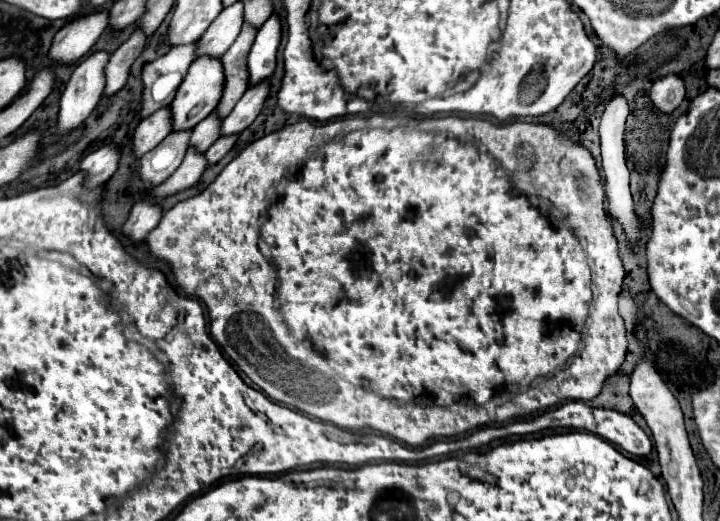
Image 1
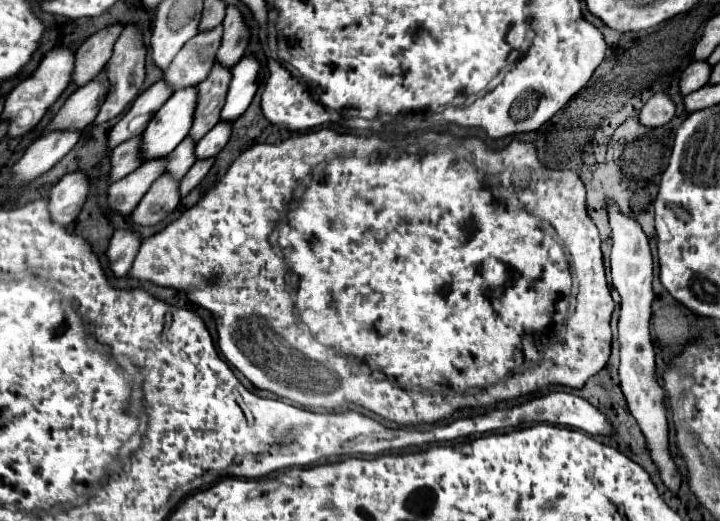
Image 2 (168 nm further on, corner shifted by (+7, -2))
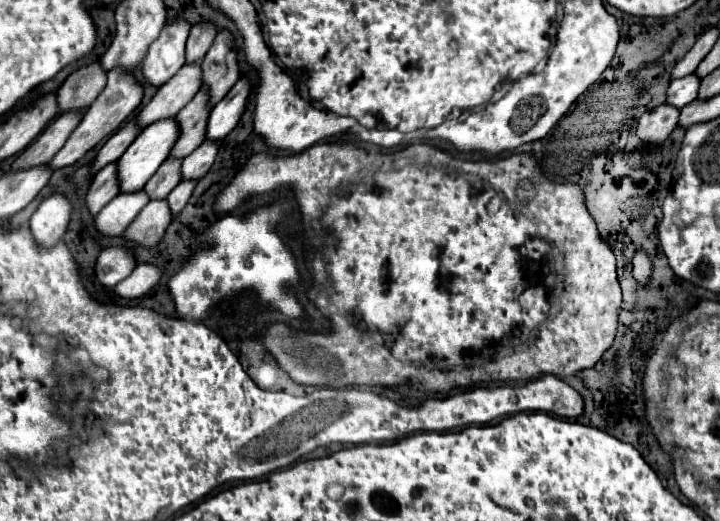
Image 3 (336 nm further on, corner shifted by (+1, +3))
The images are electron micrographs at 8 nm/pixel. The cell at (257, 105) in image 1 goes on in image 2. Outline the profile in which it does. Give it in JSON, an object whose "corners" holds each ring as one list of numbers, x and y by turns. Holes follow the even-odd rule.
{"corners":[[218,122,200,142,196,142,196,148,194,148,196,160,214,158,226,146,226,142,230,138,230,128,232,128,232,124]]}

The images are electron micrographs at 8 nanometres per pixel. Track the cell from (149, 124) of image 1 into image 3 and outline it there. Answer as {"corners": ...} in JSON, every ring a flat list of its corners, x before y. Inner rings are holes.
{"corners":[[116,161,112,165,102,167,96,173,96,177,90,185,90,191,86,195,86,205,94,217,108,201,112,201,118,195,118,177,114,177,114,165,116,165]]}

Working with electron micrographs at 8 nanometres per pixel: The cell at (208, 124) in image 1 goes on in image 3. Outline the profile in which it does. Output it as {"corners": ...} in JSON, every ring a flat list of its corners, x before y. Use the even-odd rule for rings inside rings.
{"corners":[[164,161,158,171,150,177,150,181,146,183,146,193,150,195,150,199,166,199,168,193,180,183,182,173,178,173,178,169,182,167,182,161]]}

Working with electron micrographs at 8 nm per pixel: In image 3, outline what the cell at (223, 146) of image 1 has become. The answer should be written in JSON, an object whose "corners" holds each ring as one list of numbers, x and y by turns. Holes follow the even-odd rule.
{"corners":[[180,181,180,183,176,185,176,189,168,195,168,203,170,203,172,213,178,213,178,211,184,209,184,205,188,203,188,199,190,199,196,183,198,183,198,181]]}

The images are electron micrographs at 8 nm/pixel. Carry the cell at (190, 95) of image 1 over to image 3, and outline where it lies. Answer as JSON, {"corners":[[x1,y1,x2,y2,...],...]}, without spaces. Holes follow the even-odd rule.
{"corners":[[168,117,168,121,156,121,150,125,150,129,142,129,136,141,118,159,120,191,142,189,162,161,170,155,174,137,178,137,178,125,174,125,174,117]]}

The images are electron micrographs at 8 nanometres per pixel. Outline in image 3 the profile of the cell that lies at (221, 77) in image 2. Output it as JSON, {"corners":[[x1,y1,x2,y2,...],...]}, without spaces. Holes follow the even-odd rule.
{"corners":[[202,89,194,95,194,99,176,115,180,121,180,139,176,141,170,157,186,157,206,139,206,117,210,109,206,109,206,93]]}

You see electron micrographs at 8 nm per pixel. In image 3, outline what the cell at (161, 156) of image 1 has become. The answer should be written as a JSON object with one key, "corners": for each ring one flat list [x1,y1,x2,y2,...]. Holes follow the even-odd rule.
{"corners":[[146,191,140,193,118,193,96,217,96,229,104,235,122,235,142,207,150,201]]}

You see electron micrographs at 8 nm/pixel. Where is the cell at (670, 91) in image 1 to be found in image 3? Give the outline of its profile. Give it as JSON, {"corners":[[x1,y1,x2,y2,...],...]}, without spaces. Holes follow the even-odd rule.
{"corners":[[664,103,660,107,654,107,638,119,638,137,646,143,658,145,674,131,674,127,678,125,678,117,680,111,672,105]]}

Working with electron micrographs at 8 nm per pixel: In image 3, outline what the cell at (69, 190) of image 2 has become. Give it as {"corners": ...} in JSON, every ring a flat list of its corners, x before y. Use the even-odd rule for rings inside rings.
{"corners":[[54,193,40,203,30,217,30,231,42,247,52,247,68,229,72,217,72,203,64,193]]}

